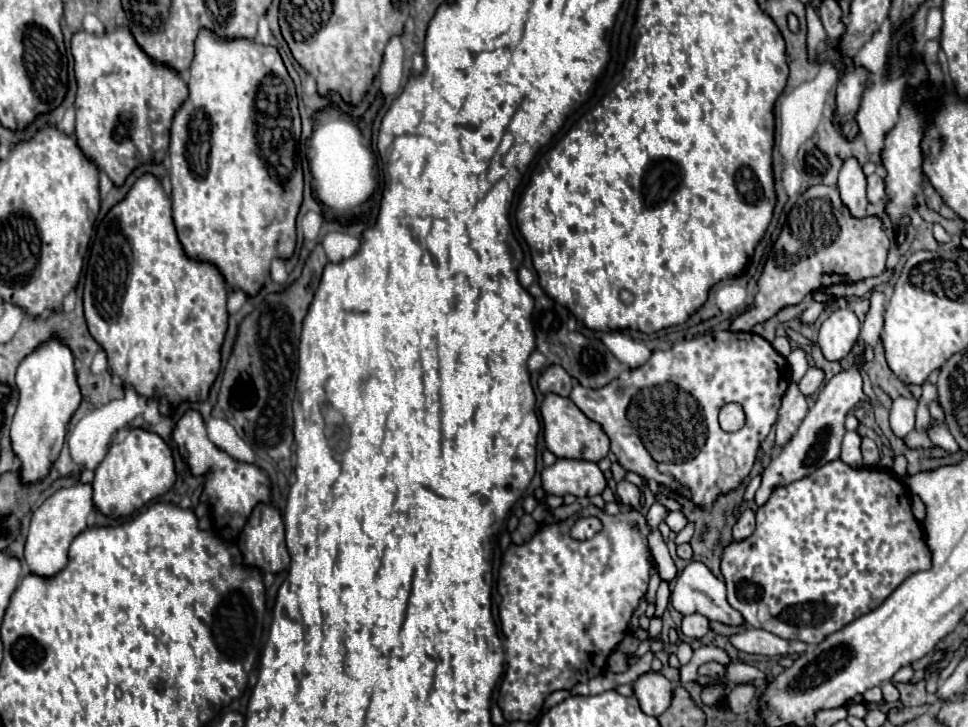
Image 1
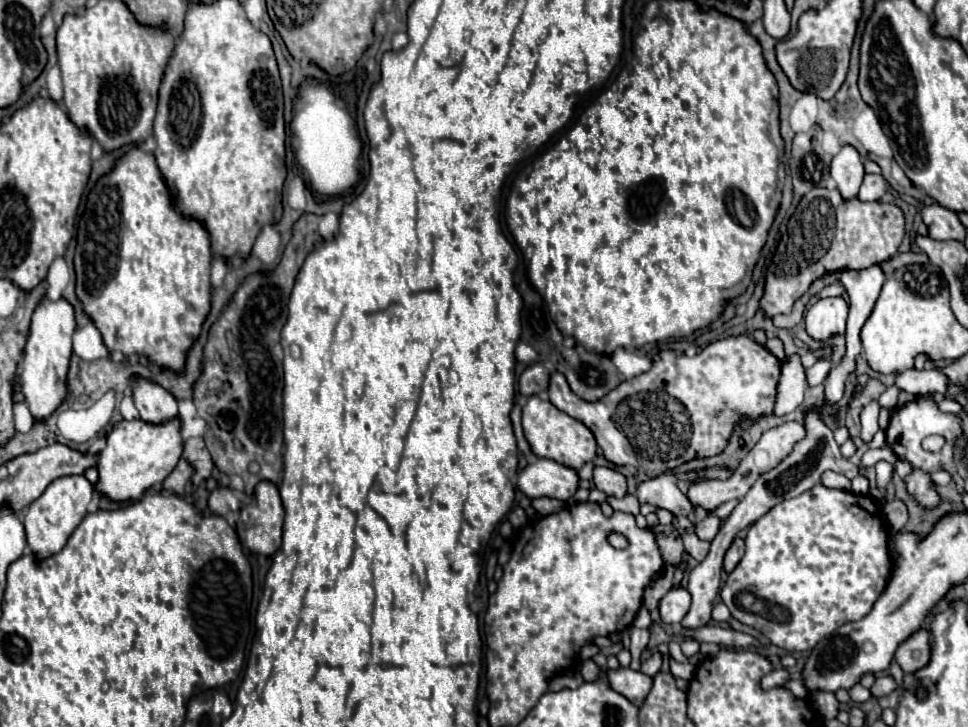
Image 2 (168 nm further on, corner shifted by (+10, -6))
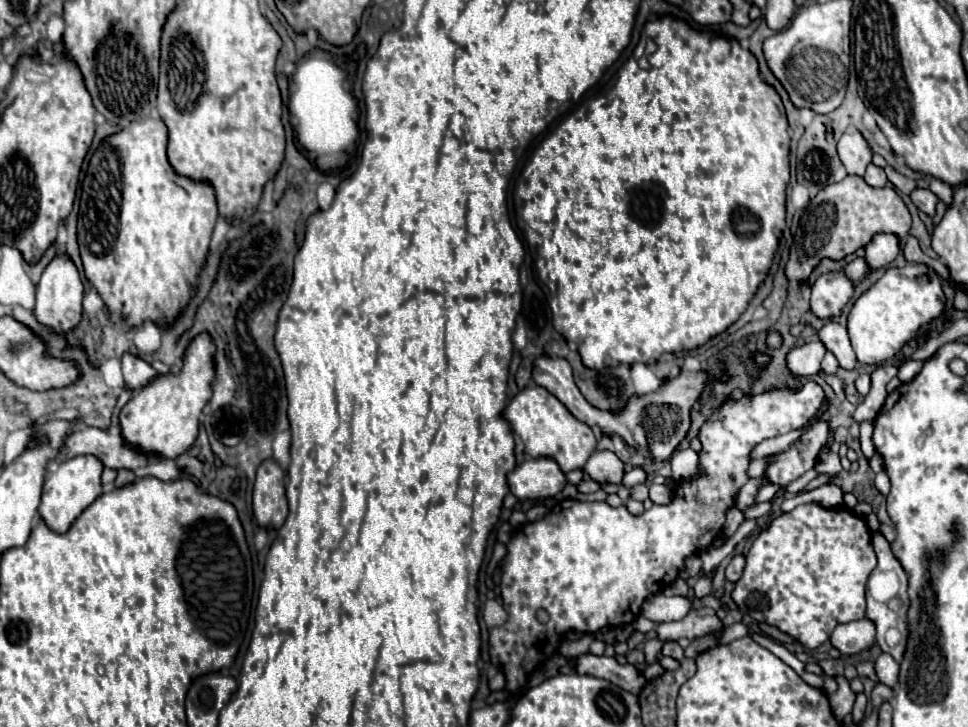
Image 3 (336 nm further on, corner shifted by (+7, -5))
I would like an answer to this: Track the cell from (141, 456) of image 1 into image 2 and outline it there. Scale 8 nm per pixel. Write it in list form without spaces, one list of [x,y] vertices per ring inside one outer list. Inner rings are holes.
[[[174,417],[162,425],[150,425],[142,419],[122,419],[106,439],[106,447],[98,455],[100,479],[96,489],[112,501],[136,501],[150,487],[160,485],[182,457],[180,419]]]

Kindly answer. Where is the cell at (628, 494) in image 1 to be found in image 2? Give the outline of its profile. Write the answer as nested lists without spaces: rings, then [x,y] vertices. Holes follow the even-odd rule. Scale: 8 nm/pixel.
[[[594,467],[594,485],[606,495],[624,497],[626,495],[626,477],[610,467]]]

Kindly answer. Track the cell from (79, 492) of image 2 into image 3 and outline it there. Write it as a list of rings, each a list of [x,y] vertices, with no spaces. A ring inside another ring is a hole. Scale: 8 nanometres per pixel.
[[[75,456],[63,464],[57,464],[43,484],[43,496],[37,510],[41,522],[45,522],[45,526],[53,532],[65,534],[77,516],[81,516],[81,512],[101,494],[101,472],[103,466],[95,456]]]

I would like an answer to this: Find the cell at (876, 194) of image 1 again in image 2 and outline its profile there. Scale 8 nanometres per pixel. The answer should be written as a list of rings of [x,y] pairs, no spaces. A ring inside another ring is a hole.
[[[868,173],[868,175],[864,175],[858,199],[860,201],[878,201],[886,193],[886,189],[888,189],[888,185],[886,185],[882,175],[870,175]]]

